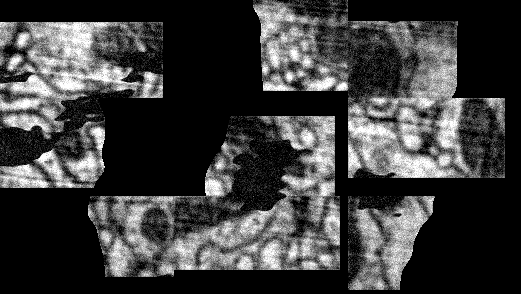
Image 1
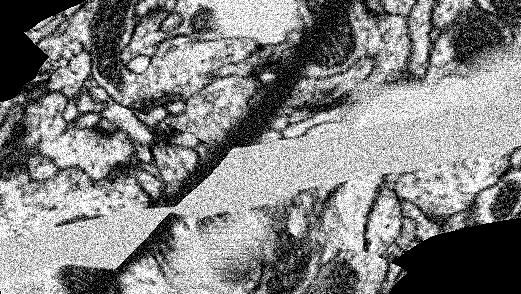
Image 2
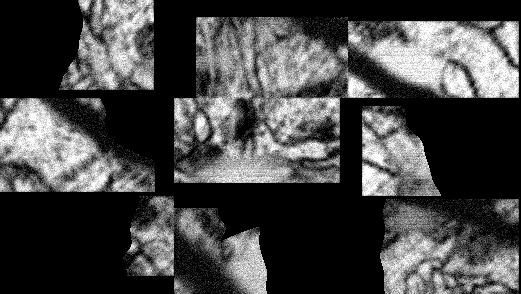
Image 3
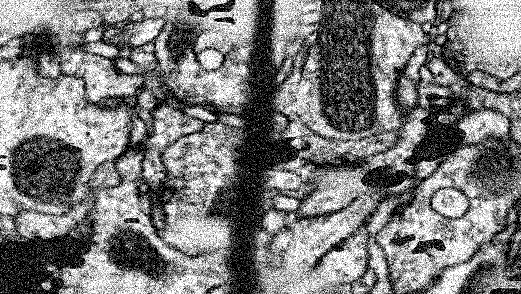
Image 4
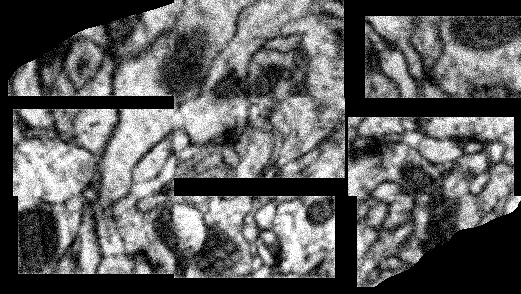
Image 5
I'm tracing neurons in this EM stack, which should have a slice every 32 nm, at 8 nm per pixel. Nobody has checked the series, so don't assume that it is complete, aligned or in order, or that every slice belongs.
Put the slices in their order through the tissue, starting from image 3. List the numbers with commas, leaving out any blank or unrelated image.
3, 5, 2, 4, 1

